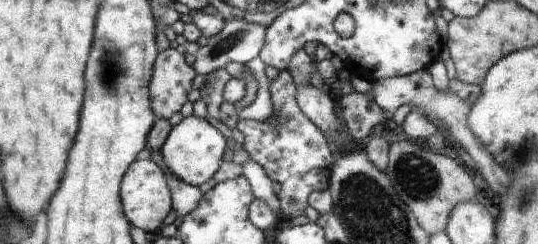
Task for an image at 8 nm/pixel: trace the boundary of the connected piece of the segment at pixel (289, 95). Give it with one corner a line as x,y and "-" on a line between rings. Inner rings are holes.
280,70
274,80
269,80
273,113
278,120
278,128
268,124
268,120
240,118
238,130
244,134
244,150
249,158
264,169
264,172
274,181
280,182
281,191
278,200
281,204
282,216
287,219
304,214
308,206
308,196
314,190
329,188
330,171
333,165
333,152
328,149
327,138
322,134
321,127
305,115
298,106
296,98
296,81
288,70

